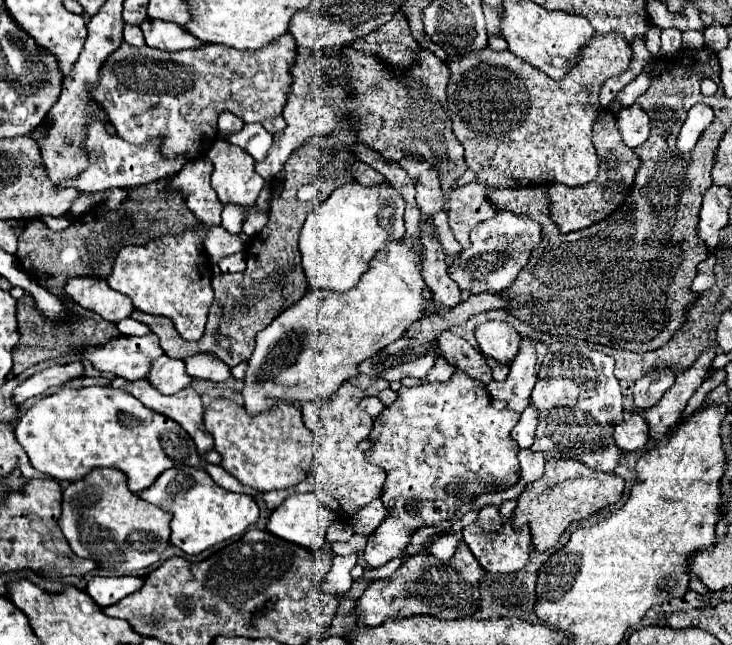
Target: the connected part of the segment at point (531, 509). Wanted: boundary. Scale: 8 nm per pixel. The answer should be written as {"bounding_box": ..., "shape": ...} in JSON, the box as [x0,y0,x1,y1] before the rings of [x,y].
{"bounding_box":[514,458,624,552],"shape":[[[550,458],[546,460],[546,468],[542,478],[532,484],[526,484],[522,494],[516,500],[514,510],[514,528],[528,524],[532,532],[532,544],[536,550],[544,552],[558,544],[560,534],[576,520],[584,520],[600,508],[614,504],[620,500],[624,490],[624,480],[616,474],[604,474],[592,470],[590,466],[574,460],[574,458]]]}

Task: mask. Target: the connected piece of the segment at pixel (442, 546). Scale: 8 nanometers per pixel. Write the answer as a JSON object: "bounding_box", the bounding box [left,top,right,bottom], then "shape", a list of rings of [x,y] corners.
{"bounding_box":[430,534,462,560],"shape":[[[462,534],[442,536],[440,540],[436,540],[436,542],[430,546],[430,554],[434,554],[434,556],[440,558],[440,560],[448,560],[450,556],[454,556],[456,548],[460,546],[460,542],[462,542]]]}

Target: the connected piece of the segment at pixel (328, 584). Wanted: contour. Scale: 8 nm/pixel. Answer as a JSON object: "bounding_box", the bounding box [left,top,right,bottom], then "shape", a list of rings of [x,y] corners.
{"bounding_box":[318,552,358,594],"shape":[[[356,552],[350,554],[350,556],[334,556],[328,576],[318,584],[318,592],[326,592],[326,594],[344,594],[344,592],[348,592],[352,582],[354,582],[352,576],[350,576],[350,570],[354,568],[356,562],[358,562]]]}

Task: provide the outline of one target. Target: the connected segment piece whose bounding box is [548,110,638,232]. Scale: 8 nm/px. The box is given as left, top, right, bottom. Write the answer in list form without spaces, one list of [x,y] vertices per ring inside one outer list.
[[[602,110],[600,120],[594,124],[594,134],[592,134],[596,152],[598,152],[598,162],[600,162],[600,170],[598,176],[584,186],[564,186],[564,184],[550,184],[550,212],[554,222],[560,226],[562,232],[572,232],[572,230],[580,230],[586,228],[598,220],[602,220],[602,216],[610,214],[614,208],[618,208],[622,204],[622,200],[626,198],[626,192],[630,190],[630,184],[634,182],[634,172],[638,168],[638,156],[634,154],[632,148],[626,148],[626,144],[622,144],[620,132],[616,128],[616,116],[610,110]]]

